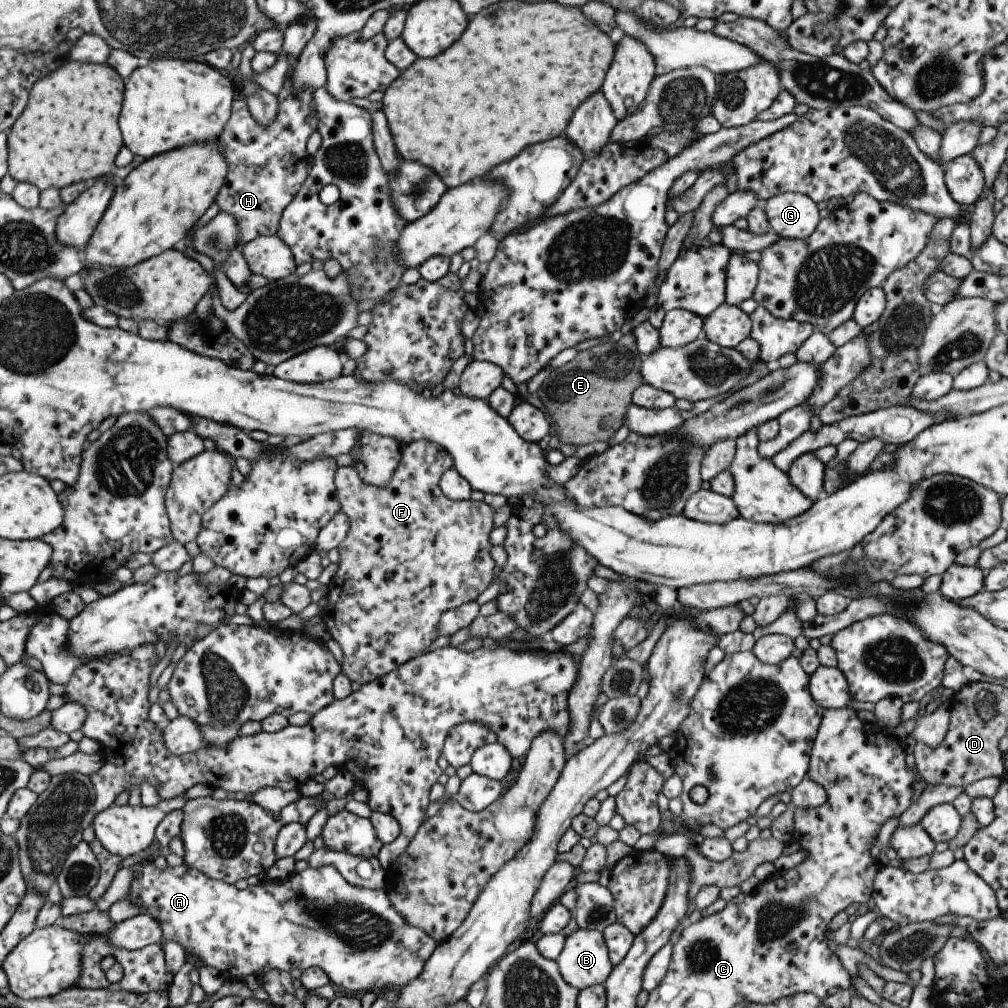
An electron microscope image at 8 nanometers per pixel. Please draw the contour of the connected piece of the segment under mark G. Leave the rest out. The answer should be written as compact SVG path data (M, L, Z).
M777 194L761 205L769 229L780 238L807 239L820 220L817 206L803 194Z

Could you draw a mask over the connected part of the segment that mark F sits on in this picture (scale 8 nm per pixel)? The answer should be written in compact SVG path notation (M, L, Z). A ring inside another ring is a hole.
M417 440L400 448L400 458L385 486L365 485L355 468L335 470L334 488L339 512L349 520L345 539L339 546L337 572L321 602L320 628L326 628L343 654L340 672L359 685L372 682L417 657L439 636L437 622L447 610L475 601L491 582L495 564L489 556L489 533L495 510L485 502L451 501L439 489L439 478L452 468L451 458L433 442Z

